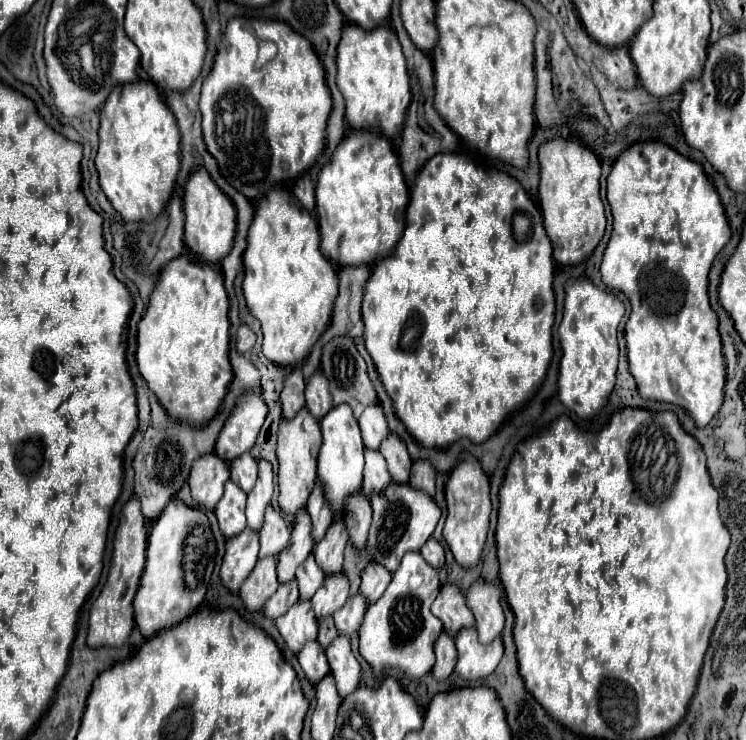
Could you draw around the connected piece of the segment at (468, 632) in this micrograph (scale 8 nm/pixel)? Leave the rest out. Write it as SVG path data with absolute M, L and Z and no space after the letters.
M474 626L462 628L456 634L456 650L458 650L458 664L454 672L462 680L470 680L470 682L490 676L504 654L504 646L500 638L492 640L486 646L480 644Z

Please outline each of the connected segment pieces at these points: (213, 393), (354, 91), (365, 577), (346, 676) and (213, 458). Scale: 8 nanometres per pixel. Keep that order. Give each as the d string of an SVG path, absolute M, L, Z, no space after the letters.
M190 252L168 262L158 276L158 282L150 294L150 304L138 324L136 364L140 376L148 384L148 390L158 398L170 418L184 420L188 424L208 424L208 420L216 416L228 384L234 378L228 360L228 330L228 296L224 290L222 272Z
M346 24L338 44L336 64L336 84L346 100L348 126L376 126L386 138L398 136L404 122L404 112L410 104L410 80L396 32L386 26L376 26L368 32L356 24Z
M370 562L364 568L364 572L362 572L360 594L372 604L372 602L376 602L384 594L384 590L390 584L390 580L392 580L392 574L384 566L380 566L376 562Z
M340 634L326 648L326 658L340 696L344 698L352 694L356 690L356 684L360 684L360 664L350 650L350 638L346 634Z
M214 452L200 456L194 462L188 478L192 498L204 504L208 510L214 510L214 506L222 498L224 484L228 482L228 478L230 478L230 468L222 458L218 458Z

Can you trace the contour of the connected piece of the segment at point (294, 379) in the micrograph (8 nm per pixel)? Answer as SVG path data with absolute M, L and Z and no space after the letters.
M298 366L292 368L292 372L286 376L284 390L280 394L280 402L282 402L284 418L296 416L296 412L300 408L304 408L304 378L302 378L302 370Z

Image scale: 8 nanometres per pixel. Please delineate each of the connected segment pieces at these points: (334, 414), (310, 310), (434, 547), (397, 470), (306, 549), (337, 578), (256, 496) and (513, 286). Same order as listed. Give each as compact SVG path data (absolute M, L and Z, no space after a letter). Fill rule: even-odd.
M348 404L334 406L322 420L322 448L318 454L318 480L326 490L326 496L336 510L336 518L340 518L340 512L344 508L344 500L362 488L362 468L364 468L364 444L360 438L358 422L352 414L352 408Z
M272 186L272 190L256 202L242 262L242 290L248 312L262 326L264 356L278 366L300 364L328 328L338 296L338 278L332 264L320 252L318 224L282 186Z
M430 538L422 548L420 548L420 554L422 558L432 566L432 568L442 568L444 566L444 548L434 540Z
M388 434L386 440L380 444L380 454L388 464L388 472L394 482L408 482L412 460L404 448L404 442L396 434Z
M300 510L294 520L292 536L290 536L290 546L284 548L278 554L278 580L290 582L294 580L296 568L308 558L308 554L314 548L314 538L312 538L312 520L306 510Z
M338 572L338 574L326 576L324 584L316 590L310 604L316 612L316 618L324 618L340 610L346 598L348 598L348 578L344 576L344 572Z
M258 460L258 480L254 488L248 492L246 502L246 518L252 530L260 530L260 524L264 520L264 508L270 504L272 490L272 466L268 464L268 460Z
M440 152L436 154L434 158L430 158L424 168L420 168L416 180L414 180L414 188L412 188L412 194L410 194L410 204L406 208L406 232L402 234L396 250L390 254L390 256L384 256L382 260L378 260L372 268L372 276L368 278L368 282L364 284L364 298L362 298L362 318L364 318L364 344L366 344L366 350L370 352L374 364L376 364L376 370L380 374L380 380L386 388L386 394L390 396L390 400L394 402L394 410L396 410L396 416L404 422L404 426L408 428L408 432L412 432L412 436L416 438L418 444L424 444L424 448L446 448L450 446L452 442L460 440L460 438L468 438L472 440L474 444L482 444L484 440L488 440L500 426L502 422L506 420L508 412L512 412L514 408L522 406L524 402L530 400L530 396L538 390L538 386L542 384L544 376L546 376L546 370L548 370L548 364L550 364L550 358L552 358L552 324L554 324L554 292L552 292L552 276L554 276L554 260L552 260L552 242L548 240L546 232L544 232L544 224L542 224L542 214L540 210L536 208L536 204L528 198L528 194L524 192L524 188L520 186L520 182L516 178L512 178L510 174L506 172L500 172L500 170L486 170L482 166L478 166L470 156L466 154L460 154L460 152ZM424 214L430 216L428 222L424 222Z

